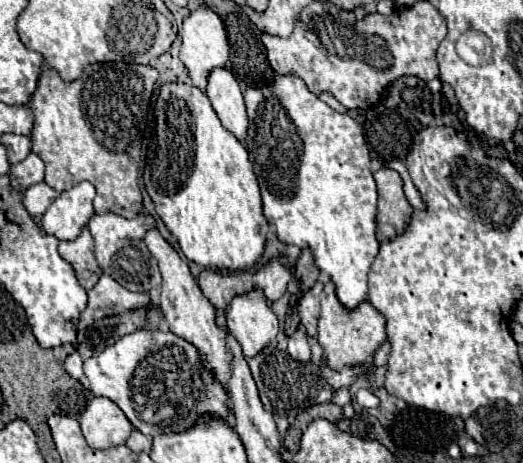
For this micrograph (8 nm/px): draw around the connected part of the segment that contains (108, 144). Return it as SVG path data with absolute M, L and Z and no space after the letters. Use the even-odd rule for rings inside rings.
M90 64L78 80L64 82L58 72L50 66L42 68L38 88L30 100L34 112L34 130L32 144L34 152L46 164L44 182L54 190L70 190L74 184L88 180L96 186L94 210L96 214L116 212L124 218L134 218L142 212L142 194L138 186L138 168L140 168L140 150L144 136L144 114L148 110L150 98L158 84L158 70L150 66L132 64Z

